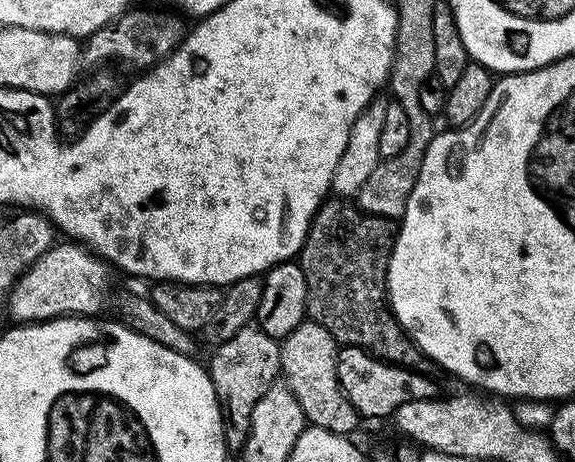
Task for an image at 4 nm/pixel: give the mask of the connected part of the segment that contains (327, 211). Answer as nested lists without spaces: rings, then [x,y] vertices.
[[[327,199],[320,205],[315,213],[314,219],[307,232],[306,239],[303,240],[303,248],[297,254],[297,263],[301,267],[301,271],[305,275],[305,287],[307,288],[307,317],[312,321],[321,323],[321,327],[325,327],[325,331],[329,331],[329,335],[333,335],[333,339],[339,342],[340,346],[352,345],[358,349],[363,349],[369,356],[376,357],[382,361],[388,361],[391,365],[400,364],[399,345],[412,344],[411,336],[407,331],[399,325],[399,318],[391,311],[391,302],[387,299],[387,268],[391,262],[391,252],[395,246],[397,236],[397,225],[390,217],[378,217],[372,213],[362,212],[358,204],[352,203],[347,199]]]

